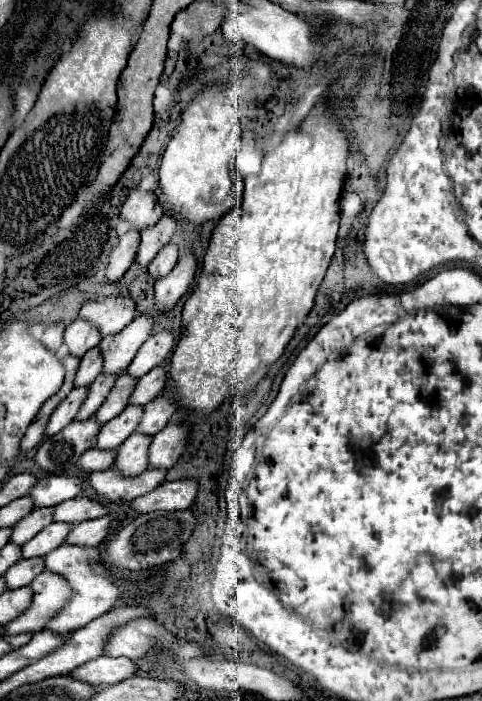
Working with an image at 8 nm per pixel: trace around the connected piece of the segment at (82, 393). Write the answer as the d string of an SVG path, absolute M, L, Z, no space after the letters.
M75 387L67 397L65 401L53 411L51 419L49 419L49 425L47 425L47 437L53 437L55 433L59 433L63 427L67 427L75 415L79 413L85 397L87 397L87 391L89 387Z

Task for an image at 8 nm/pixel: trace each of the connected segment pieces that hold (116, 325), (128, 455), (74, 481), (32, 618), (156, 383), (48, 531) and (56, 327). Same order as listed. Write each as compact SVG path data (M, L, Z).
M123 293L93 299L83 303L79 317L93 321L93 325L97 325L97 329L105 337L121 331L135 319L135 301Z
M133 433L129 435L121 447L117 449L117 457L115 457L115 469L121 471L123 475L135 477L139 473L145 471L147 463L149 463L149 445L151 445L153 437L151 435L143 435L143 433Z
M45 475L31 489L35 507L55 507L81 493L83 479L77 475Z
M43 571L41 575L37 575L31 583L31 589L35 591L31 607L15 621L11 621L5 627L3 635L41 631L43 625L47 625L59 613L59 609L63 609L65 603L69 603L73 593L67 579L51 571Z
M165 367L151 369L147 375L143 375L137 381L137 387L135 387L133 395L131 395L131 403L133 405L147 405L149 401L153 401L153 397L157 397L163 391L165 381L167 381Z
M51 523L49 527L45 527L41 533L37 533L31 541L23 545L23 557L31 559L31 557L47 555L49 551L65 543L69 531L71 531L71 523Z
M53 323L53 325L45 327L45 331L43 331L43 335L41 335L41 343L43 343L47 349L57 351L59 345L63 343L63 331L65 331L65 323Z

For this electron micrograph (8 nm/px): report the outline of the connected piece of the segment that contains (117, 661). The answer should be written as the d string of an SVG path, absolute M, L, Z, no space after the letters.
M97 657L85 665L81 665L77 671L71 673L71 677L81 679L91 685L113 685L121 683L137 673L135 661L127 657Z

